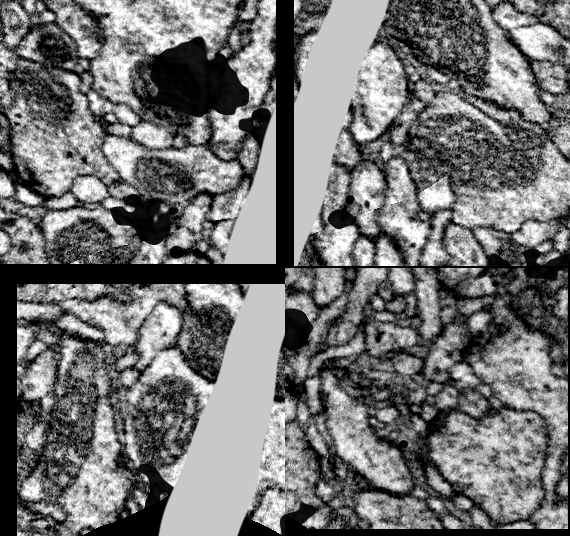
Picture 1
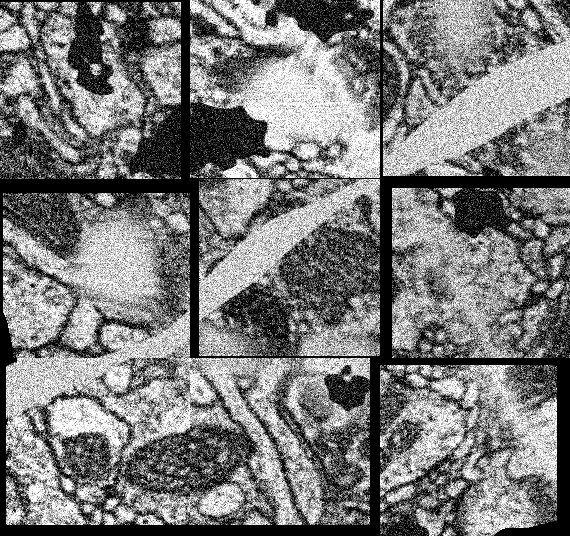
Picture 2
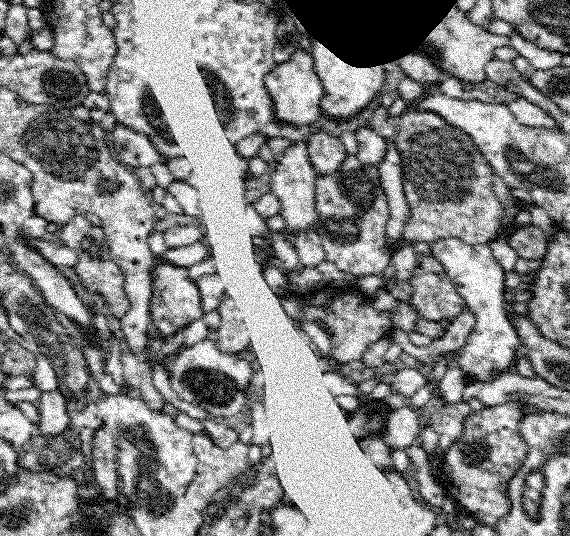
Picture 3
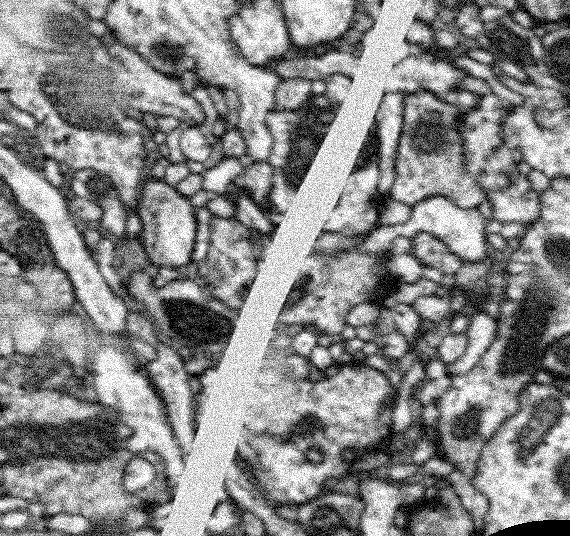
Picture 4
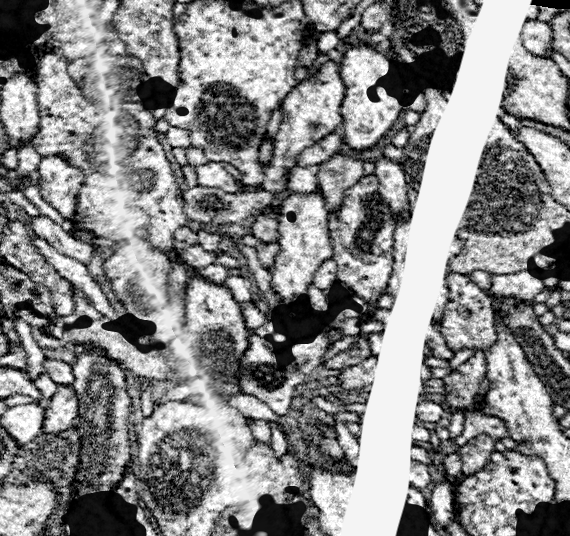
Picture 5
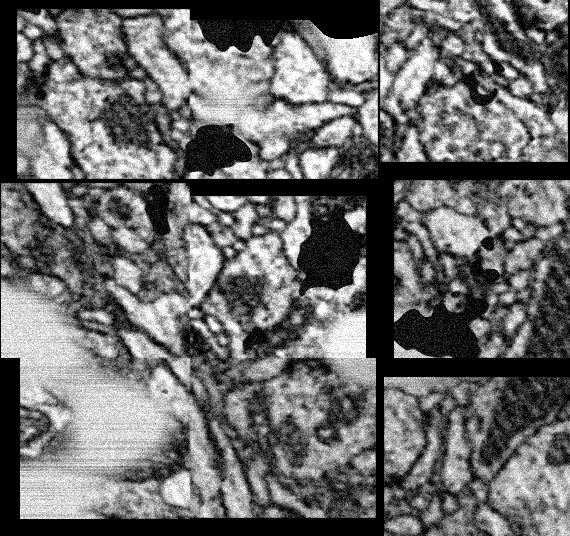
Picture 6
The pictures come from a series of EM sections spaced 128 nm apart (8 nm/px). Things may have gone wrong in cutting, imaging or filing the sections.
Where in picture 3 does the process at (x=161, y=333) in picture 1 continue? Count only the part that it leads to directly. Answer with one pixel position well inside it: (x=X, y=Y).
(x=73, y=173)

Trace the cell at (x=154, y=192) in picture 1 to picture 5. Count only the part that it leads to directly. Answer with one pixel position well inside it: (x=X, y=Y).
(x=201, y=205)

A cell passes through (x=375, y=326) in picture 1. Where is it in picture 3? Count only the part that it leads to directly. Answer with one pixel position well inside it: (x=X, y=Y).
(x=375, y=356)

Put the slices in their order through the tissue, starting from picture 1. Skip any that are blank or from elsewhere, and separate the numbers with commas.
1, 5, 3, 4, 6, 2

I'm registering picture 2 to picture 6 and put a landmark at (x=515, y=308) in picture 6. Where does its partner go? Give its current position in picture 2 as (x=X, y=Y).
(x=545, y=306)

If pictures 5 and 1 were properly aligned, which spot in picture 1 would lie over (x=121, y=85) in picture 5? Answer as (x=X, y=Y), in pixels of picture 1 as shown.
(x=47, y=41)

